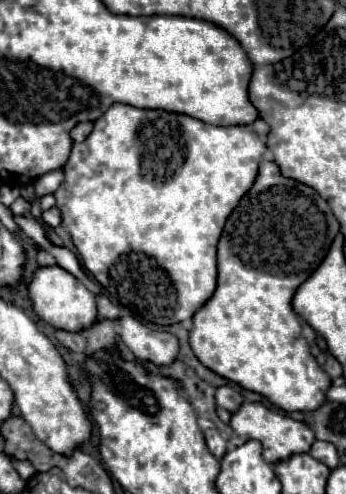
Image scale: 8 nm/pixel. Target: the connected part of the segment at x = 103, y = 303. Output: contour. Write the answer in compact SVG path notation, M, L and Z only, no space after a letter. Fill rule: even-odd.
M99 295L99 297L97 297L97 307L99 307L99 317L101 317L101 319L117 321L117 319L121 317L121 311L119 311L105 295Z

